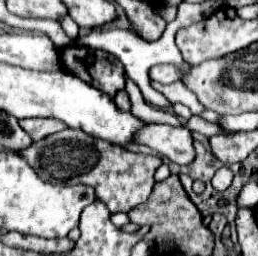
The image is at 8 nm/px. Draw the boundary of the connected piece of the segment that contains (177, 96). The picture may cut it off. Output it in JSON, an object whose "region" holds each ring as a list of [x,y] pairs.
{"region":[[[152,83],[152,87],[156,91],[160,91],[170,103],[184,103],[186,107],[190,107],[192,115],[200,115],[204,113],[206,109],[200,107],[200,101],[196,99],[196,95],[192,95],[192,91],[188,91],[188,87],[184,85],[160,85],[160,83]]]}

